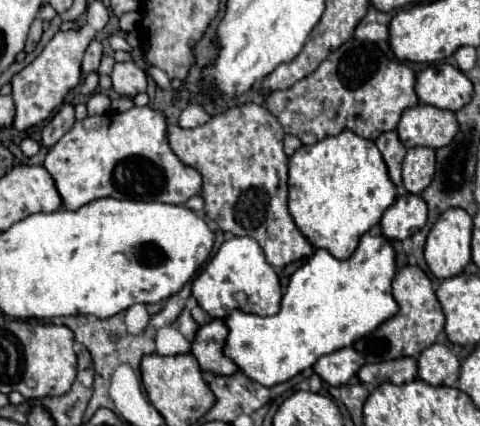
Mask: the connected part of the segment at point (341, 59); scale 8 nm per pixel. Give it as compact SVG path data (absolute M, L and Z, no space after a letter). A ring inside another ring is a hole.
M349 39L291 89L273 91L265 99L267 109L279 119L285 133L297 135L303 145L313 145L329 135L349 129L375 141L381 133L393 131L401 113L419 103L415 95L415 73L385 55L375 43Z

